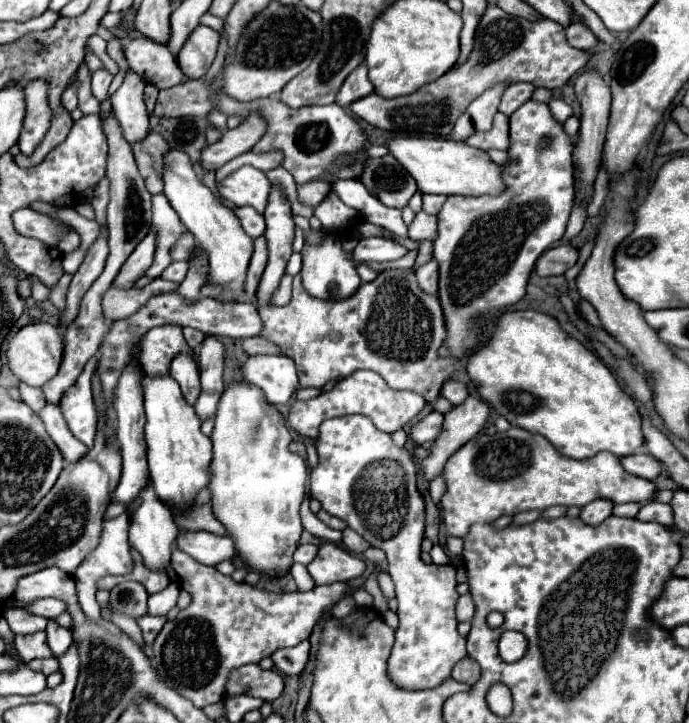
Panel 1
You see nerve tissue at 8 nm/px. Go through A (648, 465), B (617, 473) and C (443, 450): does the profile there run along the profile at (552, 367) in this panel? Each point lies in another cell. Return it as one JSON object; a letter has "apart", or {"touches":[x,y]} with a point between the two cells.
{"A":{"touches":[633,454]},"B":{"touches":[559,451]},"C":{"touches":[485,401]}}

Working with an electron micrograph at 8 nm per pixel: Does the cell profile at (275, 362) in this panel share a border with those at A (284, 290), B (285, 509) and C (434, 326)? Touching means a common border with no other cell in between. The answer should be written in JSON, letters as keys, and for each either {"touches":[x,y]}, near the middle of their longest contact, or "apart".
{"A":"apart","B":{"touches":[261,390]},"C":{"touches":[295,367]}}

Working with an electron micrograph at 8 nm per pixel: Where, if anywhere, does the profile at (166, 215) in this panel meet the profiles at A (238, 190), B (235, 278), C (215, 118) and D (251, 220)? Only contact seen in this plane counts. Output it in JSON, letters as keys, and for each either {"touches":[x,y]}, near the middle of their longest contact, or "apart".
{"A":"apart","B":{"touches":[175,212]},"C":"apart","D":"apart"}

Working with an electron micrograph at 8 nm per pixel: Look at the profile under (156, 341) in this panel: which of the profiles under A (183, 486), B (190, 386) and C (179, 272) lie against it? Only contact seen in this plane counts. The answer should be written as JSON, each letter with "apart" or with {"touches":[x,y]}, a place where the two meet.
{"A":{"touches":[155,376]},"B":{"touches":[175,356]},"C":"apart"}

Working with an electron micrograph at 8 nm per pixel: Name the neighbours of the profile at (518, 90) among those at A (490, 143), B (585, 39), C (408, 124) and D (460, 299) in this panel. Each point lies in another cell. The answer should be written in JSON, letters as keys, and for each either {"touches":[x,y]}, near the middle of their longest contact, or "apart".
{"A":{"touches":[503,113]},"B":"apart","C":{"touches":[524,82]},"D":{"touches":[519,106]}}

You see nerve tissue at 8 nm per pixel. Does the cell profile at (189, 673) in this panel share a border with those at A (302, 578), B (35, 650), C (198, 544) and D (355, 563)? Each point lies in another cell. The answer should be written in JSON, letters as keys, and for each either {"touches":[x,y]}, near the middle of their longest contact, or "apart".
{"A":{"touches":[307,590]},"B":"apart","C":{"touches":[193,557]},"D":{"touches":[331,583]}}

